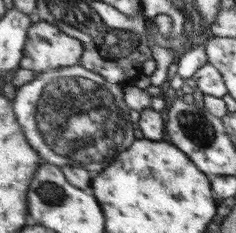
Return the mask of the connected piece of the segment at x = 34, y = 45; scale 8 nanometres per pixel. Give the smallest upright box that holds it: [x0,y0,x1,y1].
[21,22,85,73]

